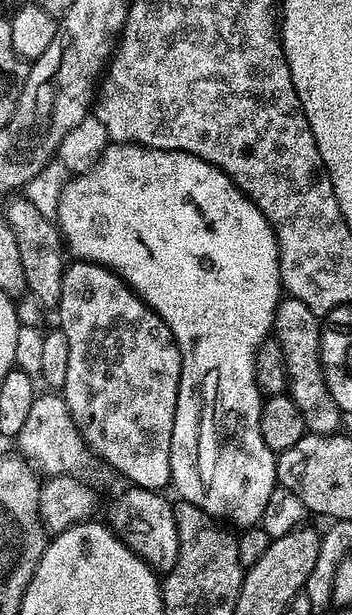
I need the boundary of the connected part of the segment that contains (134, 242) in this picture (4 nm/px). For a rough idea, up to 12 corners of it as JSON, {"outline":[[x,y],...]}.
{"outline":[[111,143],[58,196],[74,260],[166,323],[172,488],[261,521],[263,215],[192,154]]}

